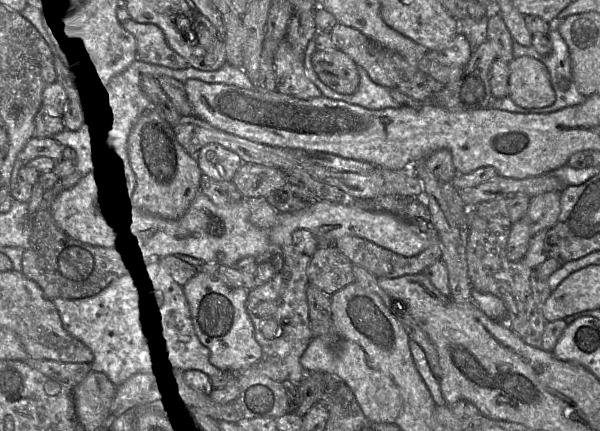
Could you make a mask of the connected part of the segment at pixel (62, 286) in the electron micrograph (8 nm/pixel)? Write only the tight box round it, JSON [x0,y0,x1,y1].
[21,172,127,300]

